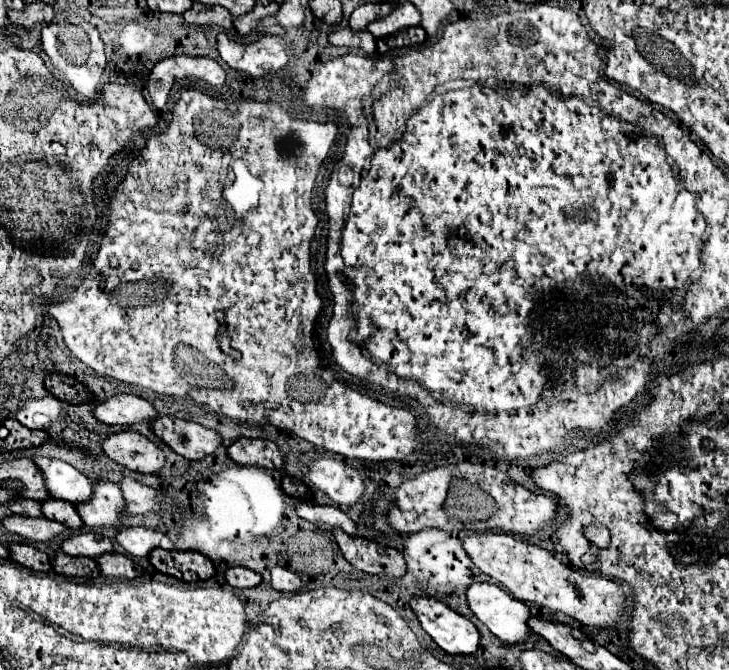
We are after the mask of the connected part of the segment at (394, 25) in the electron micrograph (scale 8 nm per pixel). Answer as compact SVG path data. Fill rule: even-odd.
M403 2L391 14L371 22L367 26L367 30L375 38L383 38L383 36L395 34L395 32L399 32L403 28L409 28L409 26L419 26L419 12L415 12L415 6L411 2Z

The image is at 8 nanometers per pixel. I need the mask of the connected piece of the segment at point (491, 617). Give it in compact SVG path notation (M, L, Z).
M471 584L467 588L467 602L479 622L483 622L499 640L515 644L529 638L529 608L521 600L503 592L497 584Z

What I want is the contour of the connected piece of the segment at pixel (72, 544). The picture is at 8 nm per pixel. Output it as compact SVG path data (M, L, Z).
M93 532L77 534L61 542L61 550L69 556L87 556L87 558L99 558L101 554L113 552L113 544L109 538Z

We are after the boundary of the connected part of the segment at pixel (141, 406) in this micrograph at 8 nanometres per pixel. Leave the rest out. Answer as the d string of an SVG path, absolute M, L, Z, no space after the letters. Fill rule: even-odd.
M117 394L93 408L93 416L103 424L133 424L157 418L155 408L133 394Z

